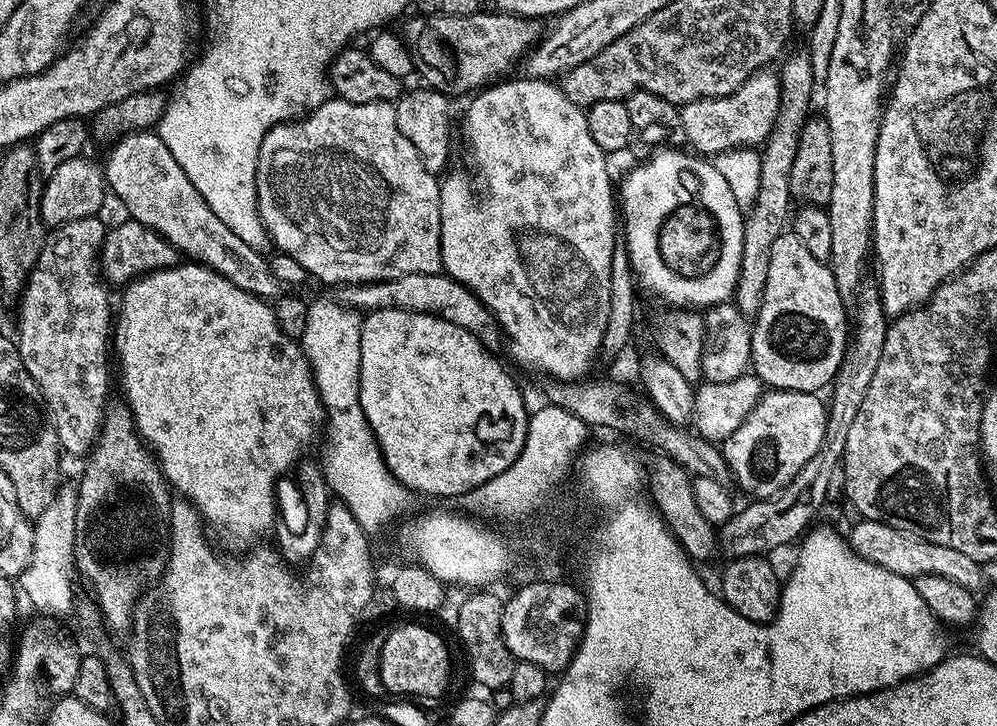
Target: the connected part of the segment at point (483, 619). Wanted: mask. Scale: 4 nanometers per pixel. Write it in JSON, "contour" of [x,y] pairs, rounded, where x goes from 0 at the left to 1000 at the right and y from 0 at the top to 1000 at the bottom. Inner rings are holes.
{"contour":[[[473,815],[461,832],[457,843],[457,871],[469,897],[469,915],[473,919],[473,931],[485,948],[509,949],[516,934],[516,917],[520,912],[506,887],[504,873],[504,846],[506,826],[493,815]]]}

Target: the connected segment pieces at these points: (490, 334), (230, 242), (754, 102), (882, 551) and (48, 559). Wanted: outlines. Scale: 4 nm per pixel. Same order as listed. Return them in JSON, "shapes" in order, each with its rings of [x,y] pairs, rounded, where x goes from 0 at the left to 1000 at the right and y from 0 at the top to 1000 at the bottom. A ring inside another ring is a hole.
{"shapes":[[[[444,373],[431,377],[407,377],[407,383],[385,386],[382,391],[353,394],[348,398],[348,402],[348,417],[358,427],[407,424],[412,430],[432,430],[433,434],[441,435],[447,444],[455,444],[455,449],[463,449],[463,455],[475,460],[475,466],[479,466],[479,471],[483,471],[494,488],[501,486],[501,479],[506,474],[504,448],[492,426],[468,393]]],[[[155,180],[124,187],[117,198],[111,200],[109,209],[112,211],[106,225],[106,253],[111,269],[113,264],[124,280],[128,291],[125,293],[131,302],[142,306],[170,331],[178,348],[189,351],[186,354],[190,360],[212,369],[251,406],[262,410],[278,406],[279,393],[271,377],[266,348],[247,339],[247,333],[243,333],[243,328],[239,328],[239,322],[235,322],[235,317],[211,289],[186,234],[179,229],[175,212],[166,207],[166,196],[162,196]]],[[[763,96],[736,129],[715,138],[697,138],[682,149],[682,167],[693,202],[717,212],[729,204],[762,201],[770,191],[781,154],[782,112],[773,98]]],[[[864,715],[862,720],[855,727],[853,748],[855,755],[870,771],[902,793],[918,796],[925,789],[939,789],[970,810],[982,811],[984,778],[969,769],[969,763],[963,762],[962,758],[953,758],[953,752],[941,752],[913,730],[901,730],[880,716]]],[[[60,679],[39,711],[33,731],[33,770],[20,789],[18,807],[26,818],[36,843],[45,848],[60,848],[72,835],[72,802],[68,796],[68,774],[65,759],[73,751],[76,736],[77,691],[75,682]],[[20,803],[20,804],[19,804]]]]}

